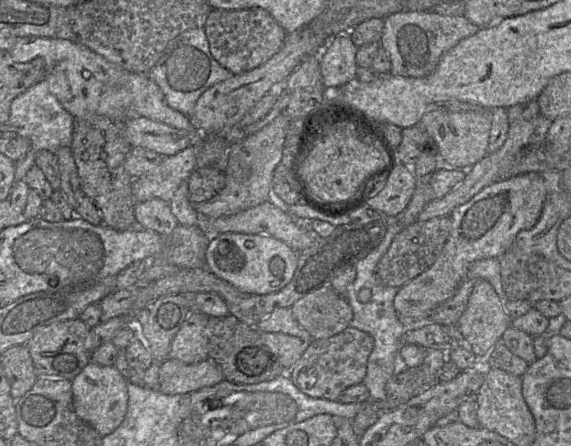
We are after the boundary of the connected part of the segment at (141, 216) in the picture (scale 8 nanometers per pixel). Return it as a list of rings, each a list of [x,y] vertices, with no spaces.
[[[159,198],[135,203],[134,212],[139,227],[153,230],[163,237],[168,236],[178,225],[170,203]]]

